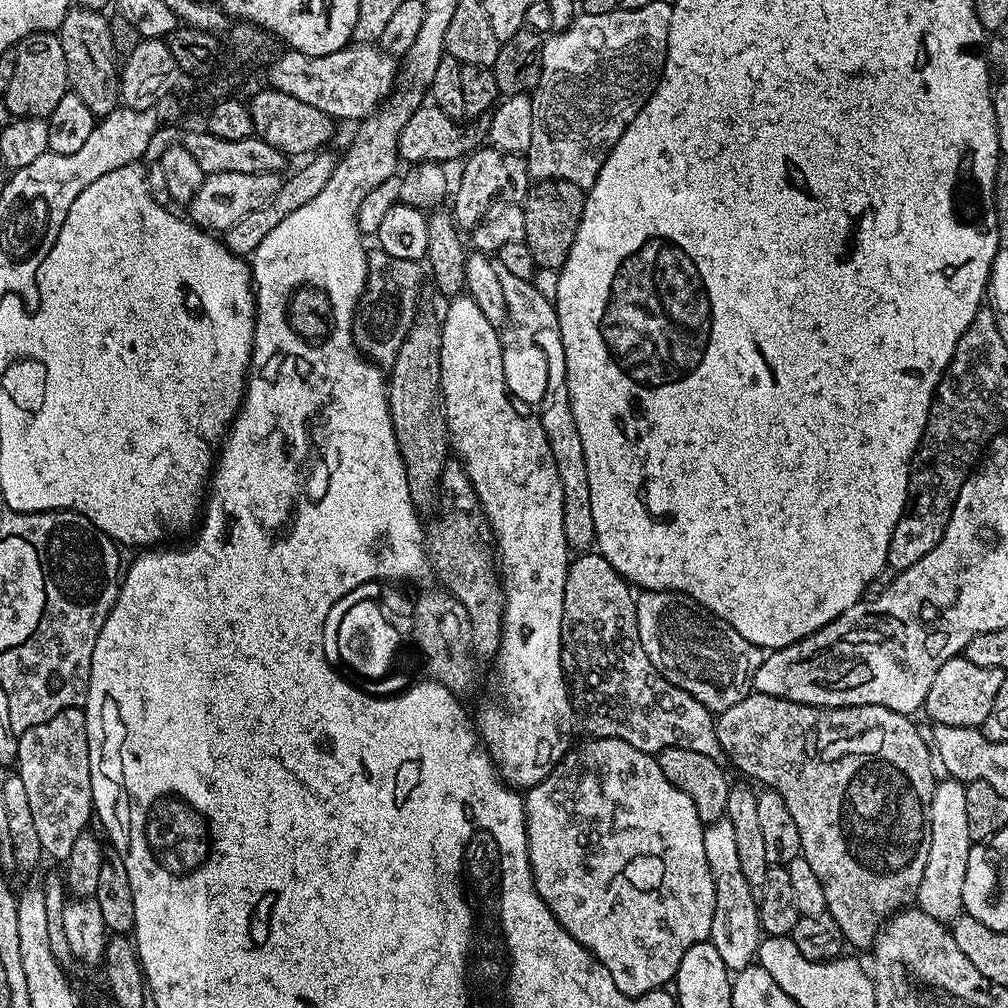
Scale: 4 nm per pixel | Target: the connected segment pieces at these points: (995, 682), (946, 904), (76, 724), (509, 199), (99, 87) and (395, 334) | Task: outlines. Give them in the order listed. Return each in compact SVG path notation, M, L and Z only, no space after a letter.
M958 655L948 660L934 674L930 694L926 694L923 711L928 712L933 725L962 726L963 728L980 728L986 722L994 698L998 695L998 686L1006 679L1005 669L974 666L974 662Z
M944 778L932 790L928 803L928 853L926 870L922 870L922 886L918 886L915 903L930 918L941 924L951 925L964 912L962 885L966 882L966 862L970 862L970 850L974 841L970 838L970 826L966 822L965 785L959 780Z
M83 707L62 710L54 718L19 733L19 738L14 768L26 786L41 850L45 857L53 856L57 862L63 862L68 859L78 834L89 827L88 819L94 816Z
M481 146L463 161L460 181L455 181L456 208L454 215L461 229L471 230L491 216L497 208L506 204L523 205L530 187L528 162L523 155L500 152L491 146Z
M73 6L58 29L62 42L62 54L66 54L66 74L68 87L95 116L108 116L121 107L120 68L116 48L112 45L112 28L103 11L95 8Z
M379 250L368 252L368 281L360 295L360 307L354 317L354 335L373 364L390 366L397 358L400 347L415 324L420 304L420 287L426 282L426 272L414 260L390 258Z

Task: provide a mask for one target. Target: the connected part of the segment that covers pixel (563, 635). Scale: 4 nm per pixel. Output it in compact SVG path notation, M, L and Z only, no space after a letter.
M596 550L577 555L568 566L560 631L560 665L568 681L575 723L579 727L581 724L589 737L618 738L649 754L655 753L658 746L675 746L698 750L698 754L706 754L715 760L721 759L713 713L702 706L702 702L686 694L686 690L671 684L653 666L650 658L646 658L646 650L642 650L642 642L638 638L638 614L633 589Z

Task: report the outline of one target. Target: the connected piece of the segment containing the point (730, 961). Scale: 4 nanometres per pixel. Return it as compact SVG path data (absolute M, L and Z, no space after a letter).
M726 818L716 820L704 830L706 862L714 878L714 922L710 943L722 962L726 962L729 973L735 974L747 968L757 959L762 933L760 931L760 909L757 893L746 882L738 859L738 846L734 843L734 826Z

